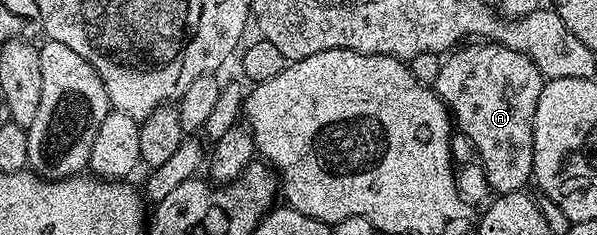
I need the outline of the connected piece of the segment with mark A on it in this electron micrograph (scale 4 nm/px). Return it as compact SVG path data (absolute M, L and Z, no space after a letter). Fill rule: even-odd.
M476 43L465 44L449 52L446 59L441 60L434 88L451 113L459 136L461 133L476 148L480 165L484 168L484 177L493 189L493 194L519 193L525 188L527 181L533 180L534 115L538 111L538 95L542 95L546 78L540 74L538 67L534 67L529 57L522 55L522 51L514 51L495 43L472 44Z

